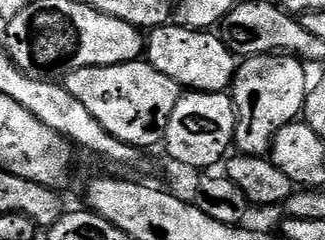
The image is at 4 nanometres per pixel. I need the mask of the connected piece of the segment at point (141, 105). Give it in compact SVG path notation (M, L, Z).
M148 61L79 69L64 76L63 86L90 111L103 129L107 129L107 133L111 133L111 137L119 137L119 141L142 149L164 140L167 121L171 121L171 113L175 113L175 105L179 105L183 94L180 85L159 73Z

